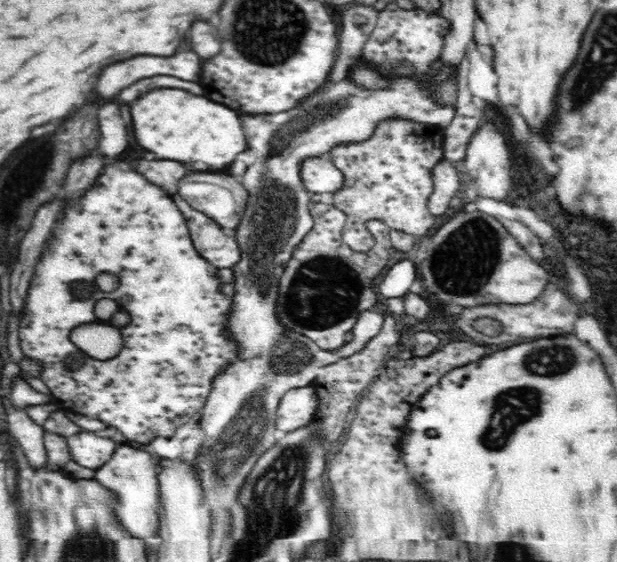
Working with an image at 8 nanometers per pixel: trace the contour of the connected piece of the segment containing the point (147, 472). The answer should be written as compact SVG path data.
M120 445L114 451L114 457L96 471L96 479L107 487L116 499L113 510L119 522L132 537L155 542L158 536L159 520L156 511L160 505L159 480L156 477L156 464L152 456L130 445Z

